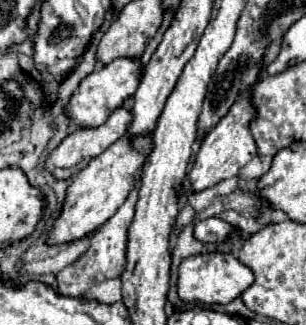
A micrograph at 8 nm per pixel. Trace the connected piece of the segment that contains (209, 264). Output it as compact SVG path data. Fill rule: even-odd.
M219 251L207 255L193 255L181 261L177 269L177 293L183 303L203 303L203 305L227 305L239 297L251 283L253 271L241 265L233 255Z

